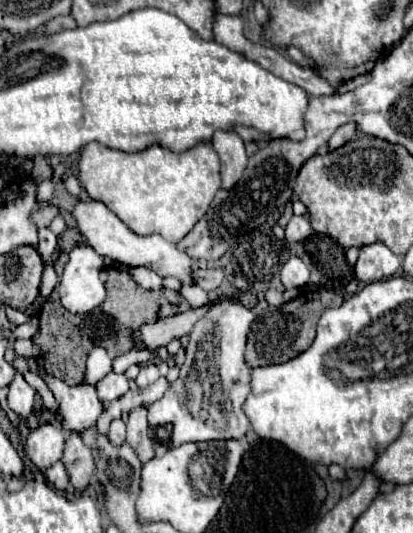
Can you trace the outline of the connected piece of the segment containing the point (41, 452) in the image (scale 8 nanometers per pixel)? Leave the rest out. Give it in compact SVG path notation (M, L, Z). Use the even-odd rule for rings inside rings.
M52 423L36 427L26 439L26 455L40 469L46 471L56 461L62 459L64 451L64 431Z

